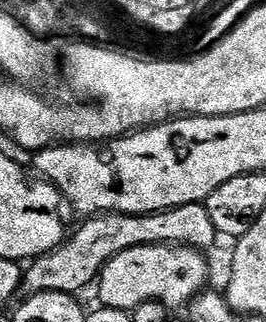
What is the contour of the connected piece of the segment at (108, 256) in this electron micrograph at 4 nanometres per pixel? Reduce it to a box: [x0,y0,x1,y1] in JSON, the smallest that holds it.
[22,203,217,295]

